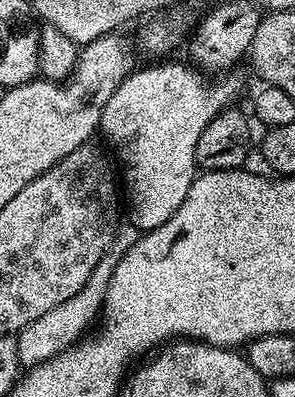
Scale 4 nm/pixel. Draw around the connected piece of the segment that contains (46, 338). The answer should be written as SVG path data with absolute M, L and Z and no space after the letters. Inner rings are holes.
M128 222L122 223L117 229L111 246L105 249L103 258L99 258L99 266L95 266L95 270L91 270L91 278L83 282L83 290L67 298L67 302L59 302L59 306L47 310L47 314L35 318L35 322L31 322L21 332L16 333L22 365L32 366L47 362L52 356L57 356L70 345L76 344L90 331L89 323L92 320L94 323L98 319L101 306L105 303L105 294L111 282L111 274L115 274L115 266L119 266L119 258L123 258L123 254L131 250L131 246L135 246L138 235L136 226Z

